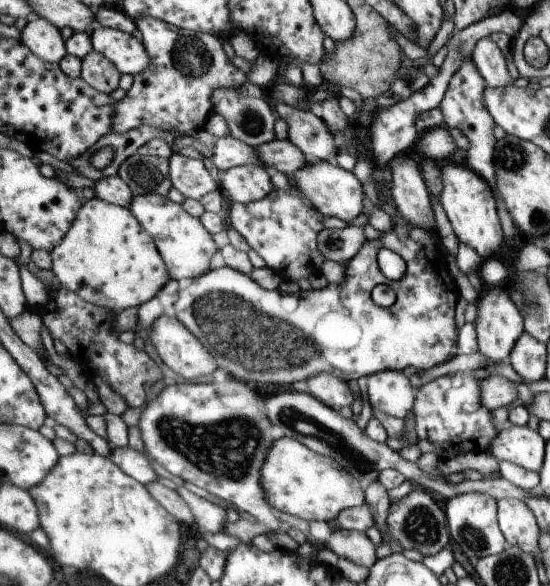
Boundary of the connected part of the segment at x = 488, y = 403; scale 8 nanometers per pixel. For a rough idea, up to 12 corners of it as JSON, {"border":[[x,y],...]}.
{"border":[[491,375],[478,379],[480,403],[493,411],[516,399],[513,381]]}

